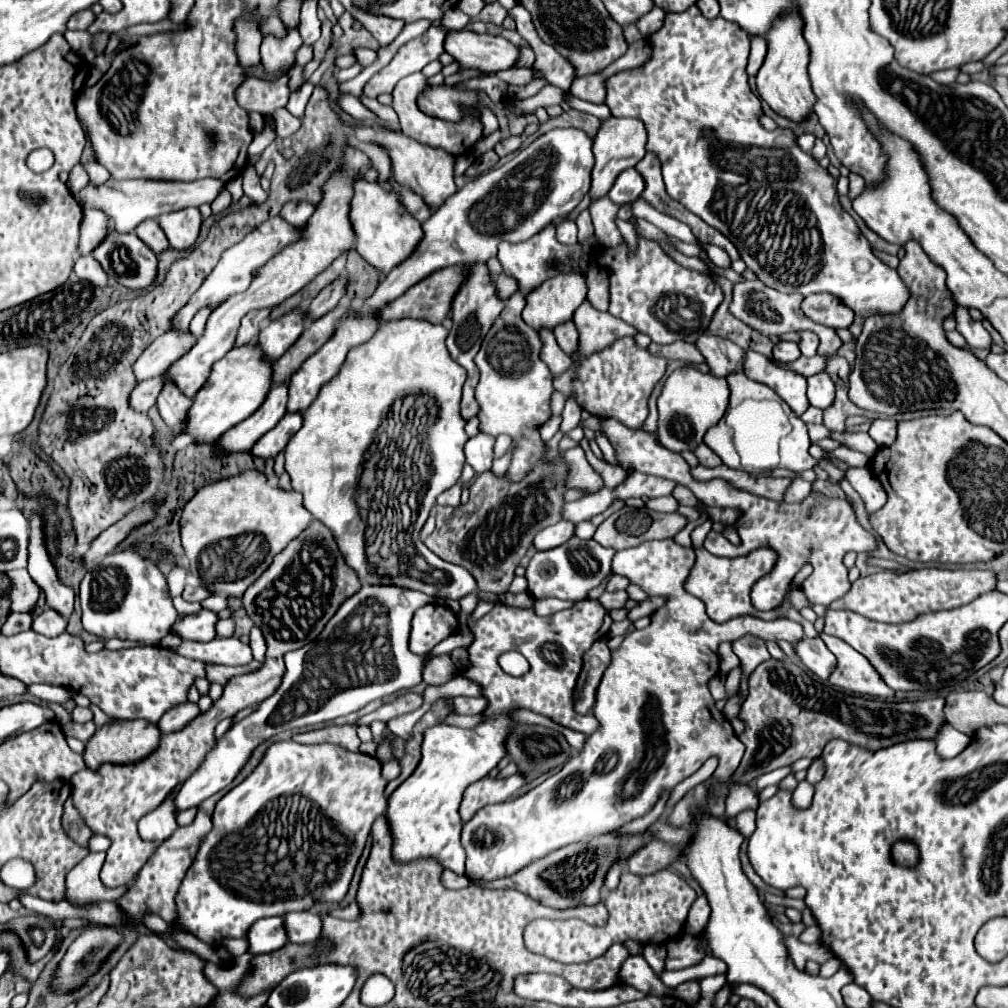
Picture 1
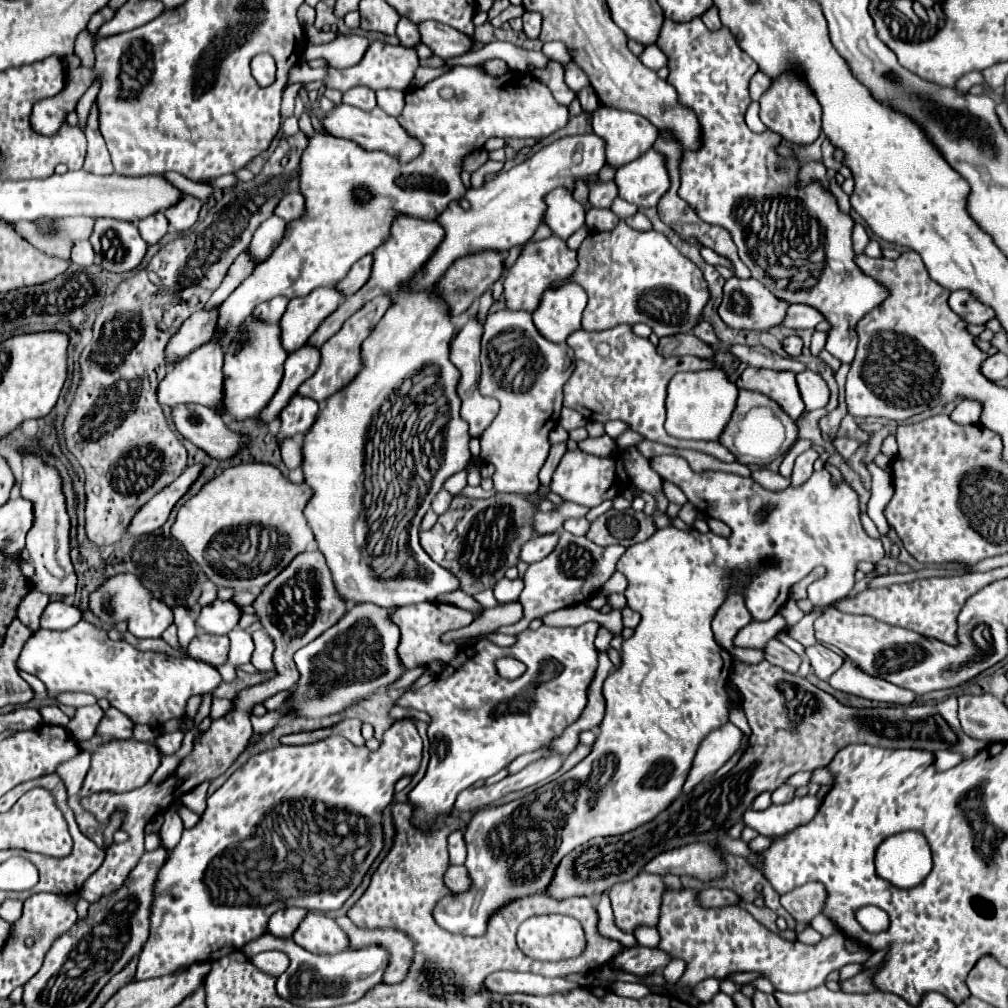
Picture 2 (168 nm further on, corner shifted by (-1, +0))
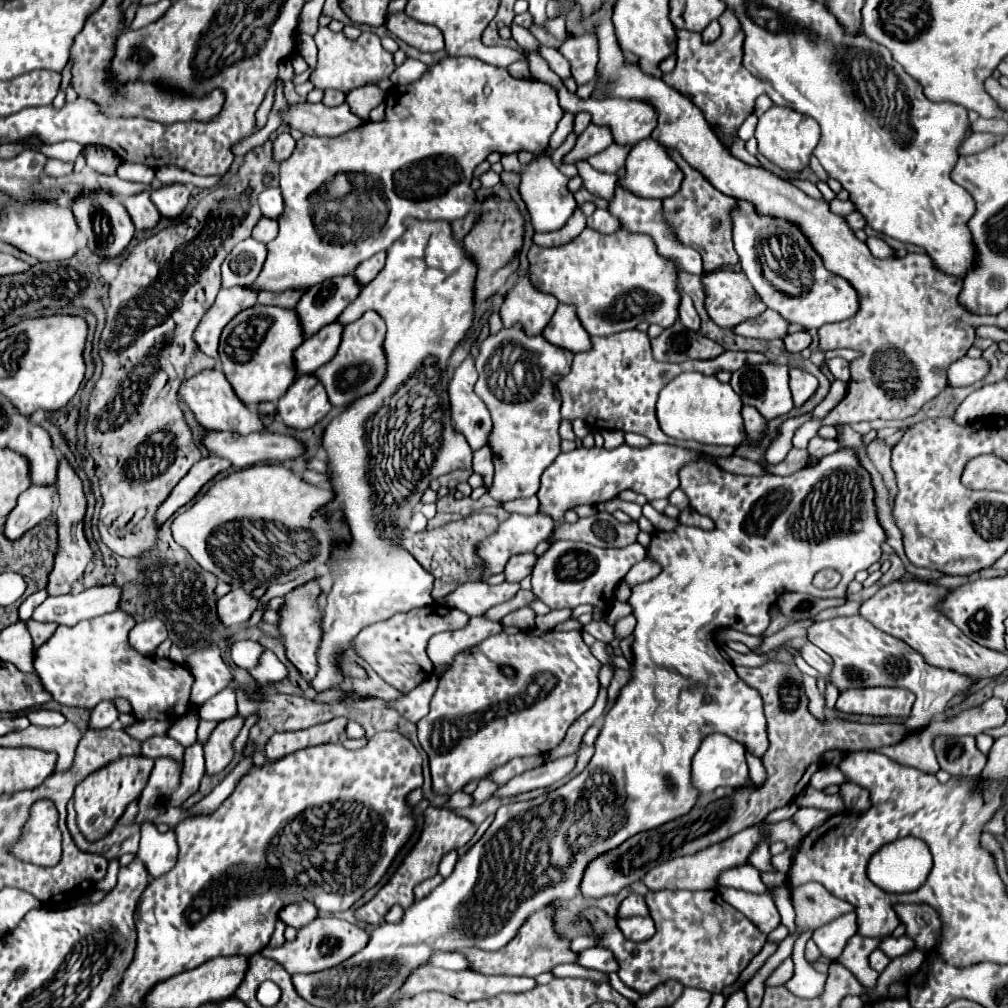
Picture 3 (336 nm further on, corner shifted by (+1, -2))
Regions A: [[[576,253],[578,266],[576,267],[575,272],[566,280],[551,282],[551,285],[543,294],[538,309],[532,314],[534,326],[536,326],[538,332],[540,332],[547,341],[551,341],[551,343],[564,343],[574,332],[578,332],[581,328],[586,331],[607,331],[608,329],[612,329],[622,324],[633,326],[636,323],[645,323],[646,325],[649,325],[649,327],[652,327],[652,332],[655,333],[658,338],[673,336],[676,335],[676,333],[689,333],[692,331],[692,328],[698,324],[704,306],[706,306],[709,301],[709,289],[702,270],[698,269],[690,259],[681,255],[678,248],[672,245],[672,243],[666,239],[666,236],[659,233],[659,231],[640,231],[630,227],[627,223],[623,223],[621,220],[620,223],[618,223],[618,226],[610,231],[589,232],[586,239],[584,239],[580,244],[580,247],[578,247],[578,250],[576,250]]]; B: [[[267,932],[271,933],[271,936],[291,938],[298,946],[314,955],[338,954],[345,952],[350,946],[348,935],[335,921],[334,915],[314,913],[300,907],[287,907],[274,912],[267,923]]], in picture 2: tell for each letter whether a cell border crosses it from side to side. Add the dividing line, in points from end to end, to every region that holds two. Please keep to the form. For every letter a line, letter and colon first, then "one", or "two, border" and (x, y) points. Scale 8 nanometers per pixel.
A: two, border (549, 288), (575, 282), (585, 292), (587, 301), (581, 312), (582, 327)
B: two, border (309, 911), (291, 934), (291, 938)

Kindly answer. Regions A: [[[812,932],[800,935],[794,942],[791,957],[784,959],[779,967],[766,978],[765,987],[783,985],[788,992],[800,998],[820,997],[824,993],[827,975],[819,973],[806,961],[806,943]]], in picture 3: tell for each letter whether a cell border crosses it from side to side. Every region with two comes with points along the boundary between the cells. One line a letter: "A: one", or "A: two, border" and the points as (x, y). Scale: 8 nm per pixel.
A: two, border (791, 957), (793, 971), (791, 977), (783, 985)

